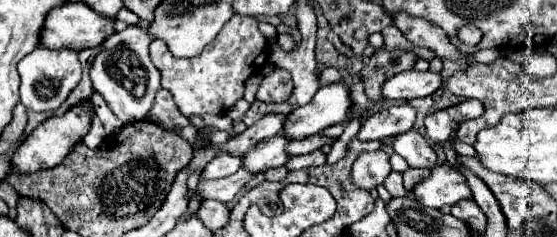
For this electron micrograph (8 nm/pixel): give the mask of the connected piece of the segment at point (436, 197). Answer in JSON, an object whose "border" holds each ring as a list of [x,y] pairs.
{"border":[[[443,163],[431,171],[431,177],[419,187],[415,187],[413,195],[423,203],[425,207],[443,207],[443,205],[455,205],[463,199],[473,199],[473,193],[467,185],[465,175],[459,175],[449,163]]]}

